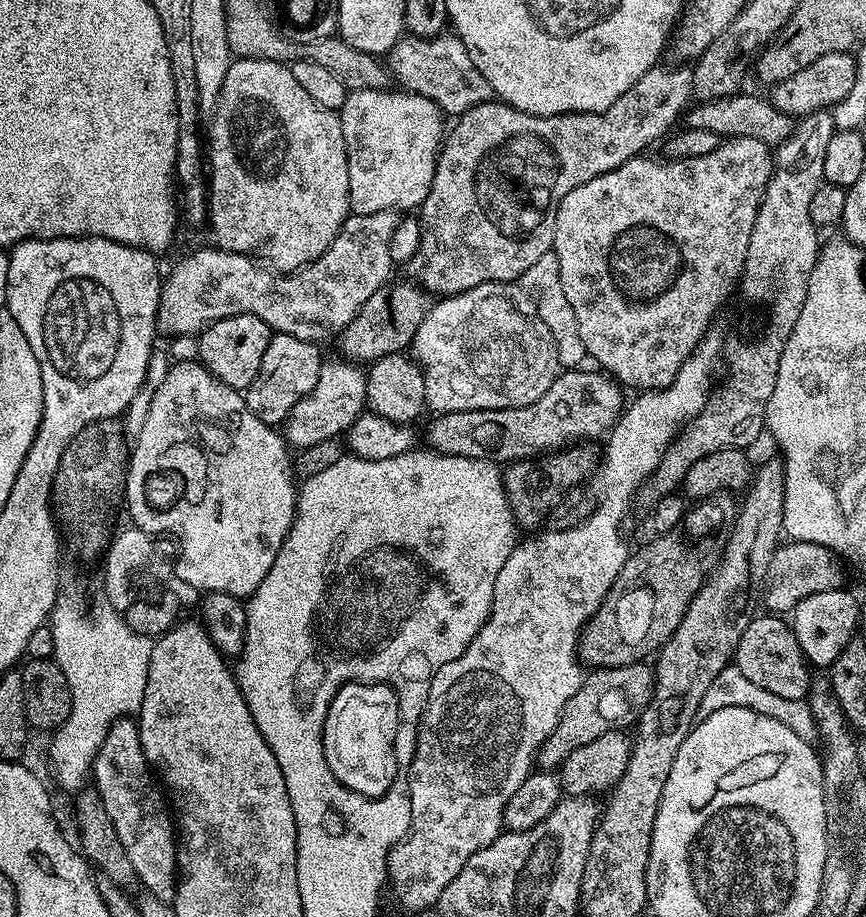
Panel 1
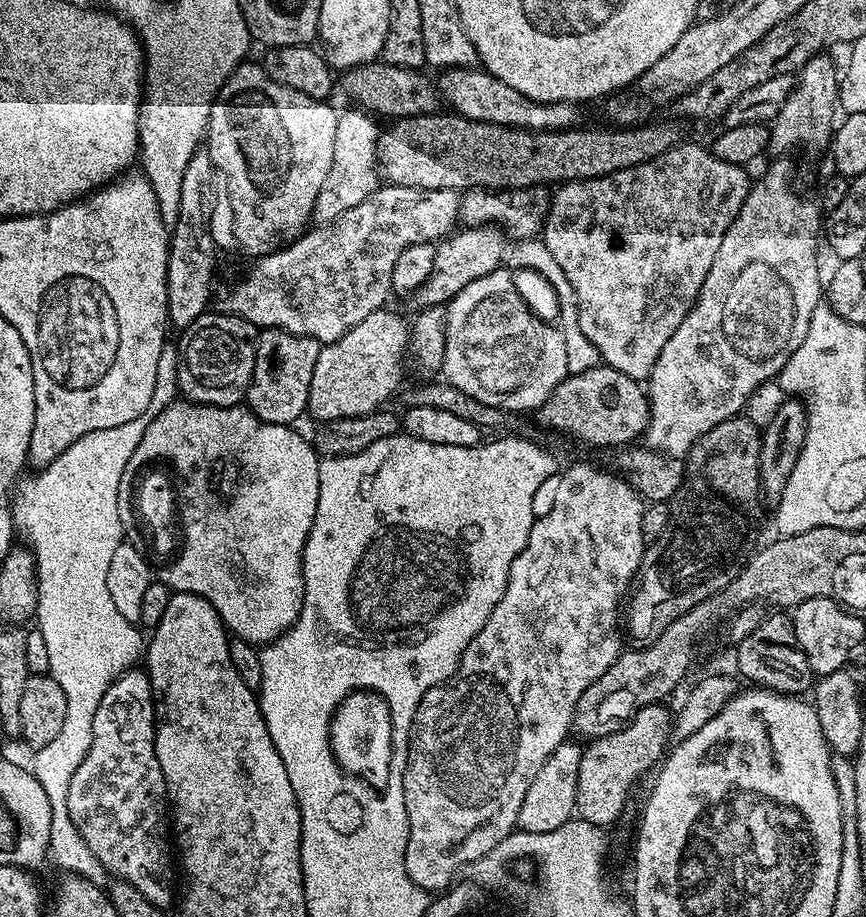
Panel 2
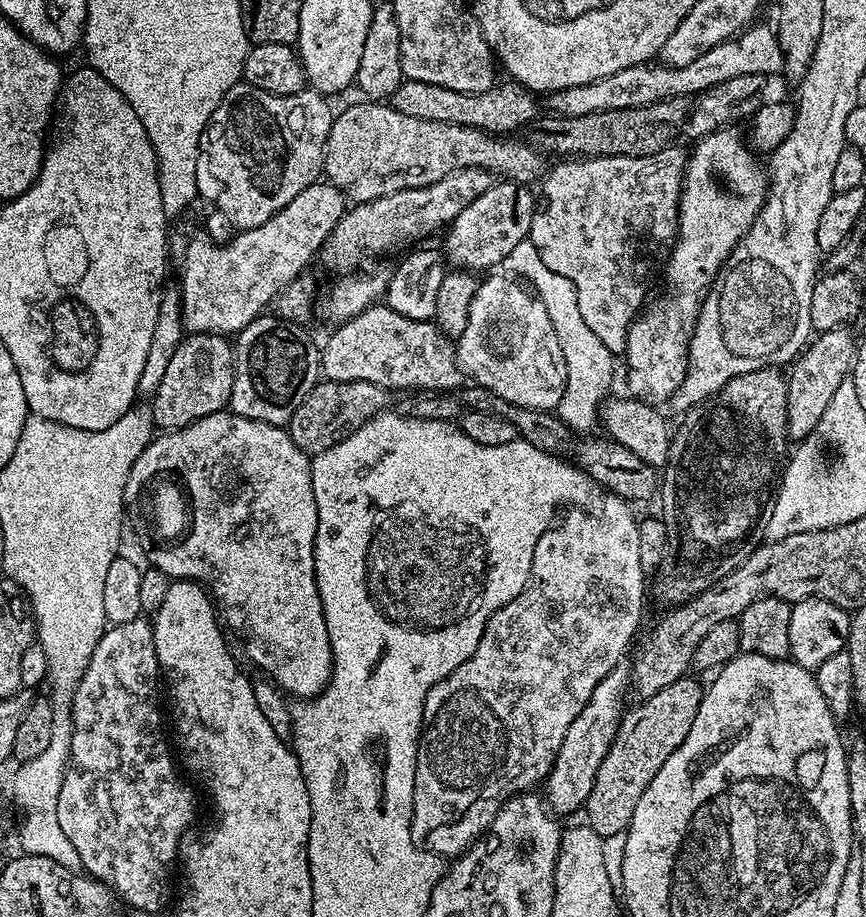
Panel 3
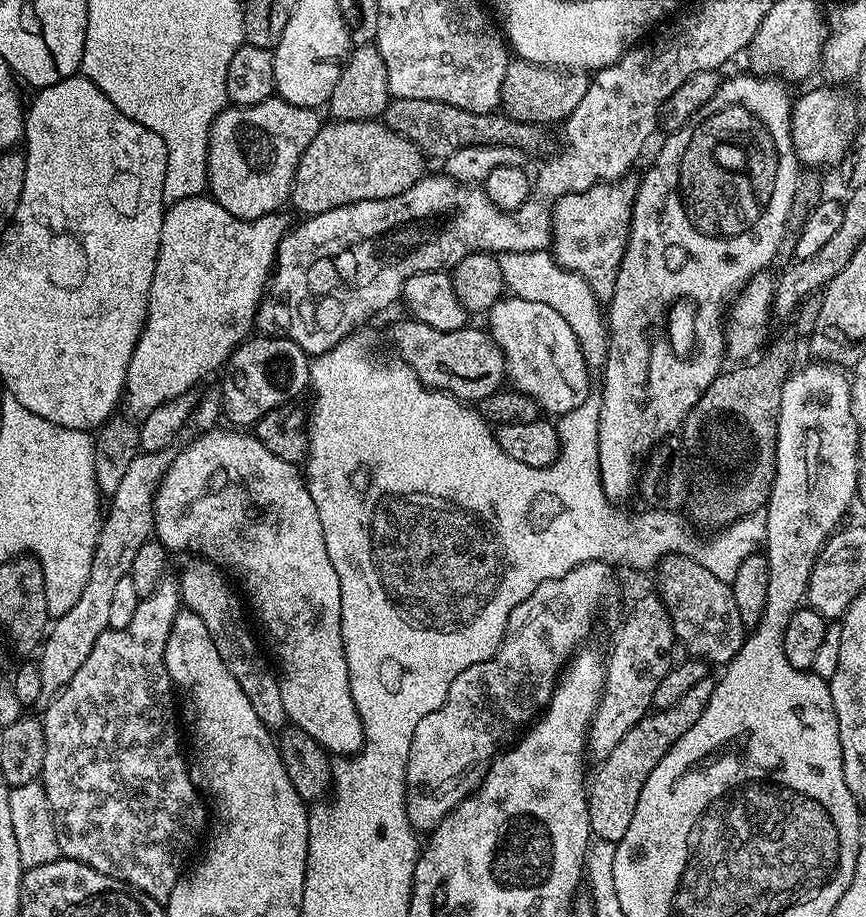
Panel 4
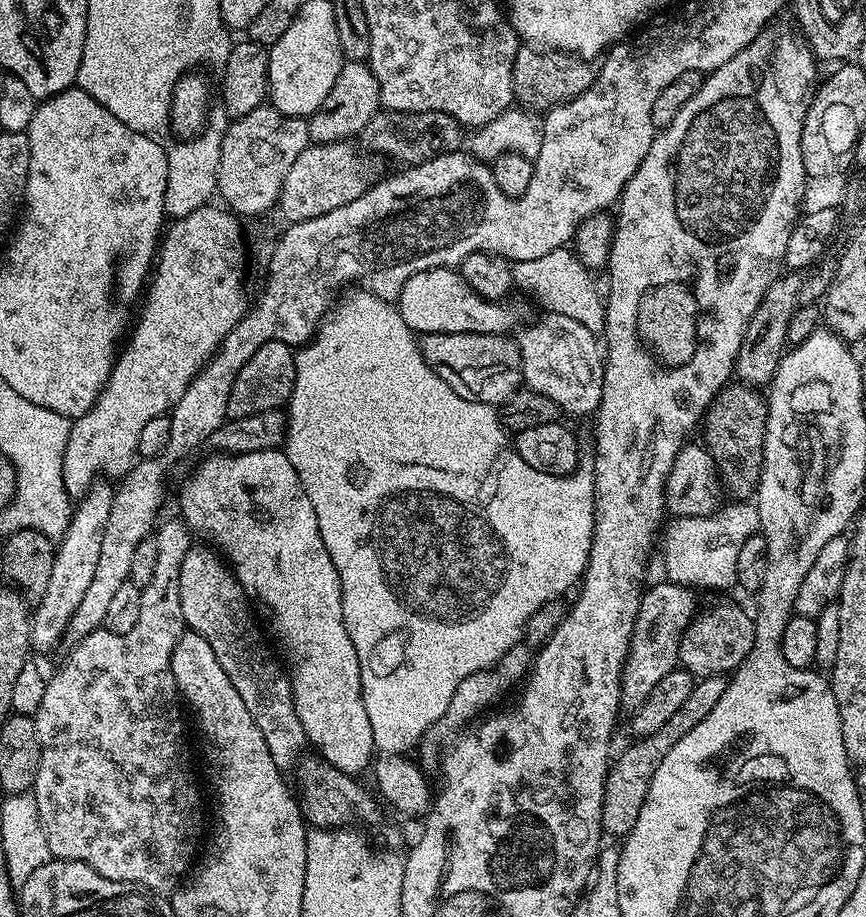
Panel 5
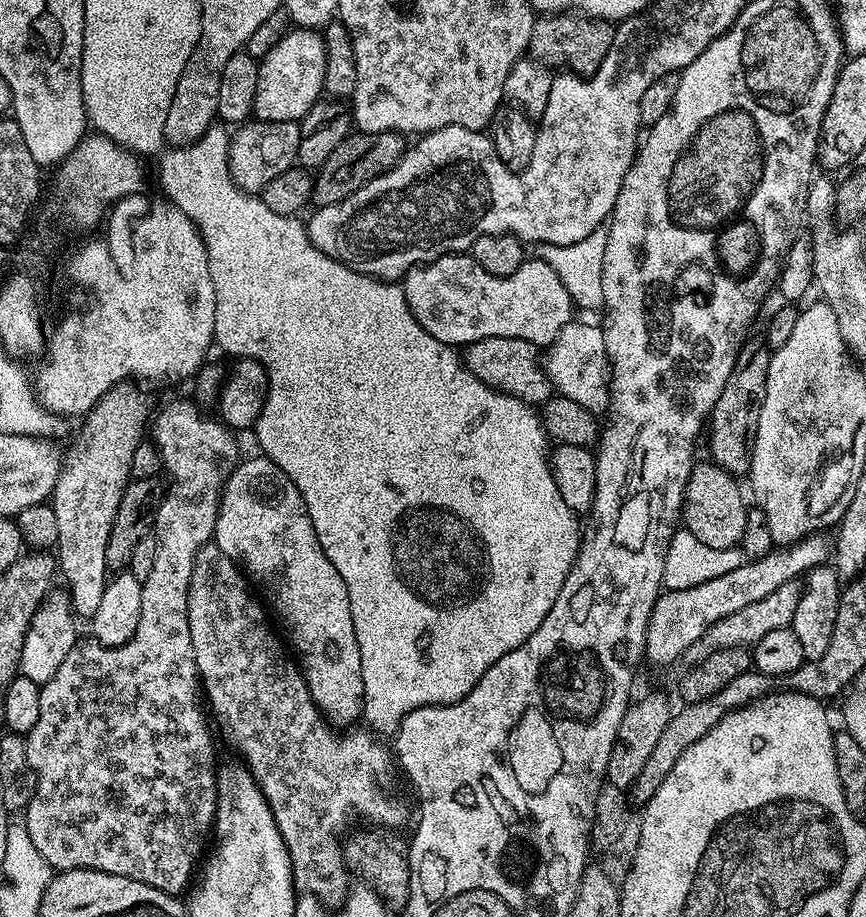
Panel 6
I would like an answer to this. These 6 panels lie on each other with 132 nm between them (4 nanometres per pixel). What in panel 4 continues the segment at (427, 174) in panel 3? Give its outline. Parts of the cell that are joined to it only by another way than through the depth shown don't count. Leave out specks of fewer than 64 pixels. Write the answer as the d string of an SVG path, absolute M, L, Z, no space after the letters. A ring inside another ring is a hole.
M338 120L325 123L314 134L314 142L306 146L306 154L298 162L296 180L292 183L291 207L304 212L305 217L317 216L338 206L357 204L367 200L381 200L410 190L425 175L426 157L414 142L402 134L390 130L380 120Z

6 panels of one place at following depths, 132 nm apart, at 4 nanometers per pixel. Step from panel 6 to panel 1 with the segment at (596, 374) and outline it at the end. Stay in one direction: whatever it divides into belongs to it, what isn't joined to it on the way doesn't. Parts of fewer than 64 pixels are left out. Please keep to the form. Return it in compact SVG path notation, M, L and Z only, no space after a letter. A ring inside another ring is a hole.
M498 280L474 286L456 296L437 299L429 307L426 318L422 318L422 326L418 326L418 334L414 334L410 352L426 378L425 405L436 414L533 404L550 390L550 382L554 382L562 371L558 346L546 323L534 310L529 293L515 283Z

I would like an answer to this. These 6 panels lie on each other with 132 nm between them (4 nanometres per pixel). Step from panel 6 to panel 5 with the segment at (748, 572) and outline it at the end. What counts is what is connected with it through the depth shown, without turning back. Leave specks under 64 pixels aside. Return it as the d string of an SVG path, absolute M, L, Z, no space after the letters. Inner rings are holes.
M665 583L651 585L640 598L628 657L620 679L620 703L628 710L642 706L660 679L666 678L666 674L678 667L680 639L698 612L693 596L695 593L689 587Z

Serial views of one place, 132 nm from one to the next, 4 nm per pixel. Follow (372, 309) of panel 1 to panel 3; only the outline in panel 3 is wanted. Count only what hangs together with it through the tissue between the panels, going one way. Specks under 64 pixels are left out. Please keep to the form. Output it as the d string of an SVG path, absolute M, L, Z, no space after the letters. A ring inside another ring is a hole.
M501 179L492 183L490 190L478 194L478 198L474 198L474 202L470 202L470 206L466 206L466 210L447 225L448 237L442 247L447 263L453 269L473 274L499 269L510 250L514 250L518 242L528 239L532 219L538 210L538 200L532 197L532 190L527 184Z

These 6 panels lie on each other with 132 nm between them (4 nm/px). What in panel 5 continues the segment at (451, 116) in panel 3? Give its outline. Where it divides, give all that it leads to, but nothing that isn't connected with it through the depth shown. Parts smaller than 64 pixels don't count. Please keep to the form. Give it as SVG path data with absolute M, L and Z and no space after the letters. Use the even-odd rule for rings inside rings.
M520 46L516 49L512 71L512 95L525 109L536 114L547 113L549 108L578 98L596 80L596 72L583 56L559 50L541 50L536 46Z

